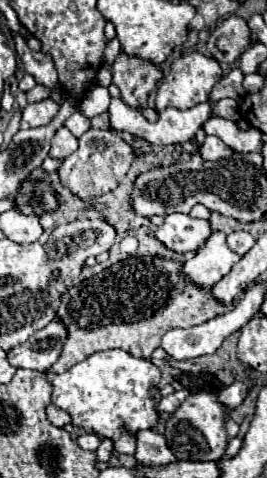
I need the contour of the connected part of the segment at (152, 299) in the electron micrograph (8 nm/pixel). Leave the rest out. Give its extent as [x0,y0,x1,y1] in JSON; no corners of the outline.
[50,255,234,373]

